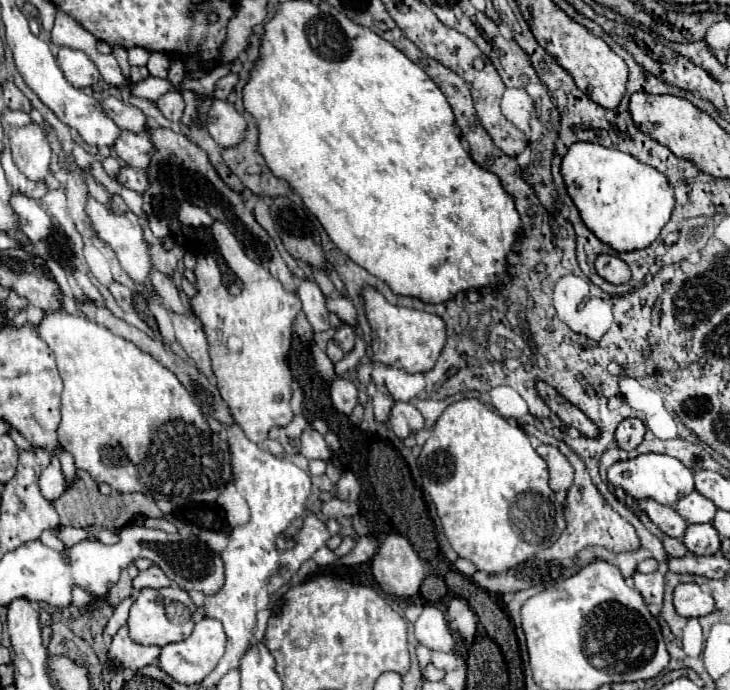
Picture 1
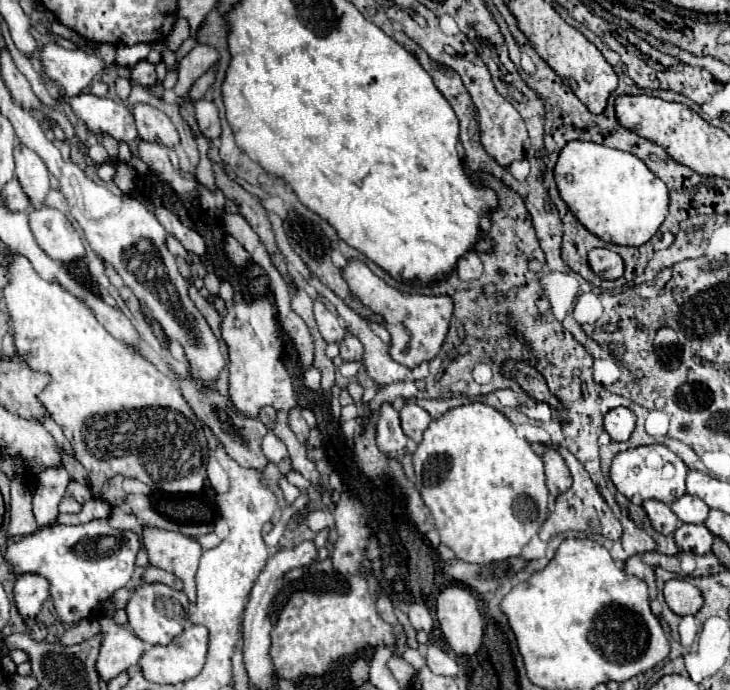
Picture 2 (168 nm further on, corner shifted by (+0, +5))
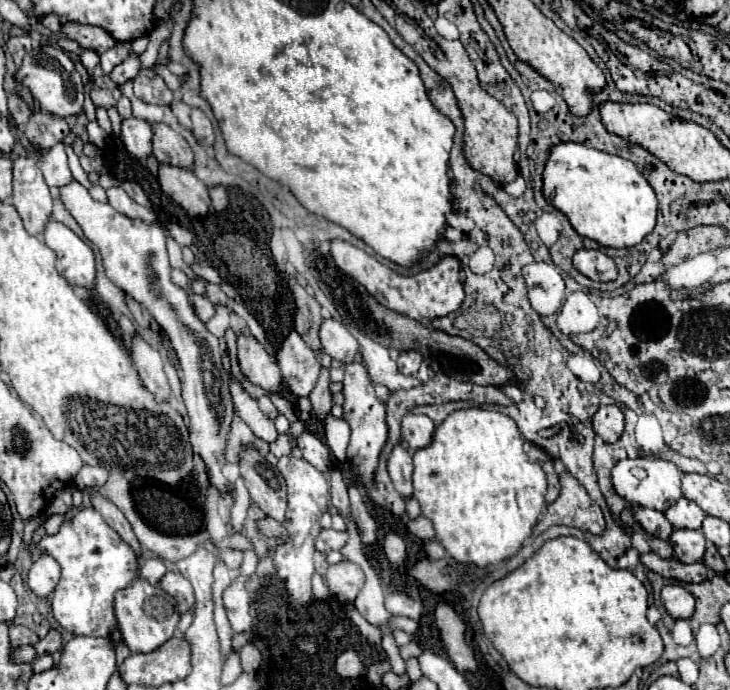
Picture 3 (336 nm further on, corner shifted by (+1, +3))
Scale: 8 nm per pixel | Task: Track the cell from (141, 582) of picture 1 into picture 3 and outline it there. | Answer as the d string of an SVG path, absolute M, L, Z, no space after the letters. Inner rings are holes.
M168 571L168 573L164 575L160 587L162 587L168 595L172 595L172 597L176 599L180 613L186 613L186 611L194 609L194 605L196 605L194 589L192 589L192 585L190 585L180 573Z

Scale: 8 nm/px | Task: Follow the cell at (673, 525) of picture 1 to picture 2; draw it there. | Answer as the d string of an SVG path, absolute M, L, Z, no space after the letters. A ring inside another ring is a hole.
M647 499L647 501L643 501L643 507L645 507L645 511L649 515L649 521L651 521L655 531L659 531L663 535L673 535L675 533L675 529L679 527L679 519L671 511L669 505L665 505L657 499Z

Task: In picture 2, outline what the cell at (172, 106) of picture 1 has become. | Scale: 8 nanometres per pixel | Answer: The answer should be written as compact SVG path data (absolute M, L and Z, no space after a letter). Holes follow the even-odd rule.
M197 45L191 53L187 53L179 63L179 81L175 85L175 95L185 97L197 77L201 77L209 67L213 67L219 61L217 49L209 45Z

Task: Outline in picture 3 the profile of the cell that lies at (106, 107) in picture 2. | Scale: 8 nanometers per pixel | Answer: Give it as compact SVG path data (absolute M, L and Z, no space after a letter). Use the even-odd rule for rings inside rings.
M136 117L122 121L122 143L130 157L142 161L152 155L152 127Z

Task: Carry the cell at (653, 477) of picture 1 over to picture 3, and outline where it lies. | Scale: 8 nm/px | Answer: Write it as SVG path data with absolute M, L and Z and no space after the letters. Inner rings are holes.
M660 457L622 459L612 469L612 483L620 497L624 497L626 501L630 501L634 505L650 507L656 511L666 511L670 505L674 505L682 497L680 477L682 477L682 471L674 463L664 461Z

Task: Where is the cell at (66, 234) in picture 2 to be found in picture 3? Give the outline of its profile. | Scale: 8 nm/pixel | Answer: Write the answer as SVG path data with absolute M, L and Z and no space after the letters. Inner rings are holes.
M50 221L46 225L44 243L56 253L56 269L70 285L94 289L94 253L74 231L58 221Z

